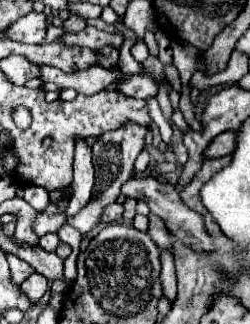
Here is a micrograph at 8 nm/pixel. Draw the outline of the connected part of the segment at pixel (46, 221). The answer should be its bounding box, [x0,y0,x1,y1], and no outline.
[32,188,70,236]

